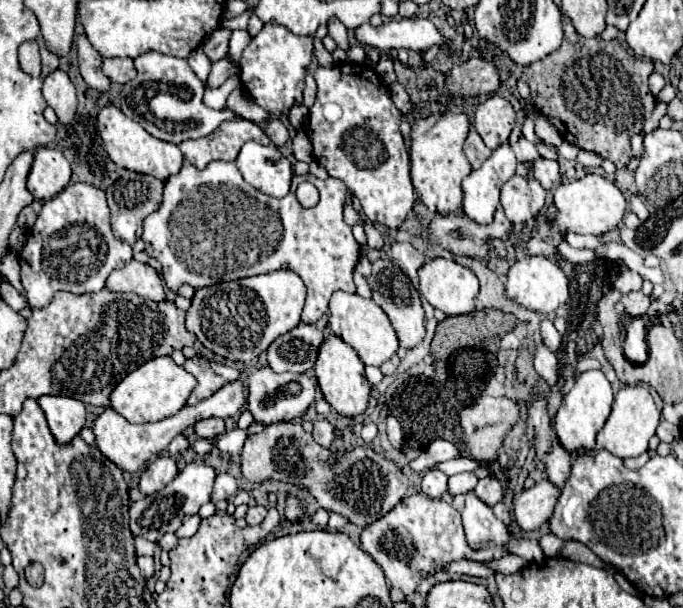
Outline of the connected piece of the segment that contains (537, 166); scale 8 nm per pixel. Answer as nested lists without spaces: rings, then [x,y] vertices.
[[[538,157],[534,161],[534,177],[538,179],[538,183],[544,189],[552,189],[554,185],[560,183],[560,169],[558,169],[558,161],[550,161],[550,159],[542,159]]]

